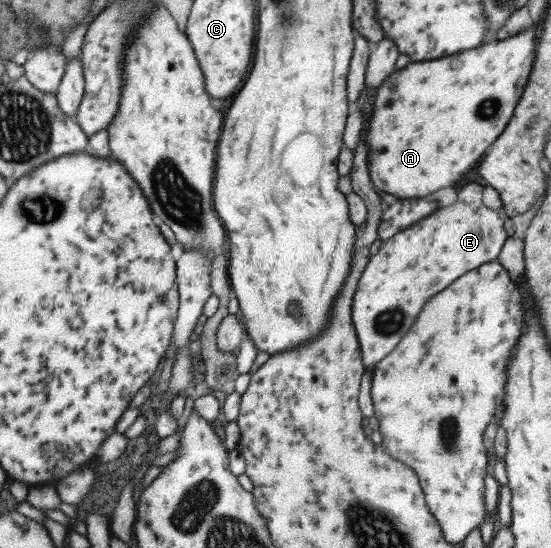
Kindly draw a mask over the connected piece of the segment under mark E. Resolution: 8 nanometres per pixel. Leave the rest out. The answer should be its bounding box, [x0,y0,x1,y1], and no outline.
[351,181,506,366]

